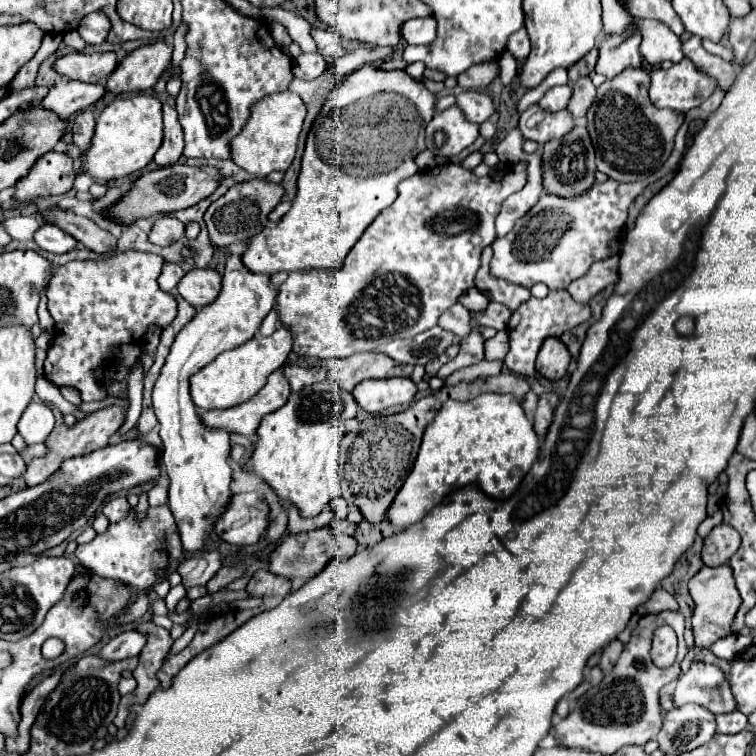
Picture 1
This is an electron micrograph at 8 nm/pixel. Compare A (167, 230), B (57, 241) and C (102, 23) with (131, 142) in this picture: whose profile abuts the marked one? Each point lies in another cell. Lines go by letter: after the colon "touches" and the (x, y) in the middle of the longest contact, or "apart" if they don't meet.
A: apart
B: apart
C: apart

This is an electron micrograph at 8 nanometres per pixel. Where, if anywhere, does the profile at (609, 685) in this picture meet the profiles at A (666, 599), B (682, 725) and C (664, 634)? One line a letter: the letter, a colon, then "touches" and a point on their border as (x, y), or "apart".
A: touches (659, 611)
B: touches (660, 726)
C: touches (676, 643)

